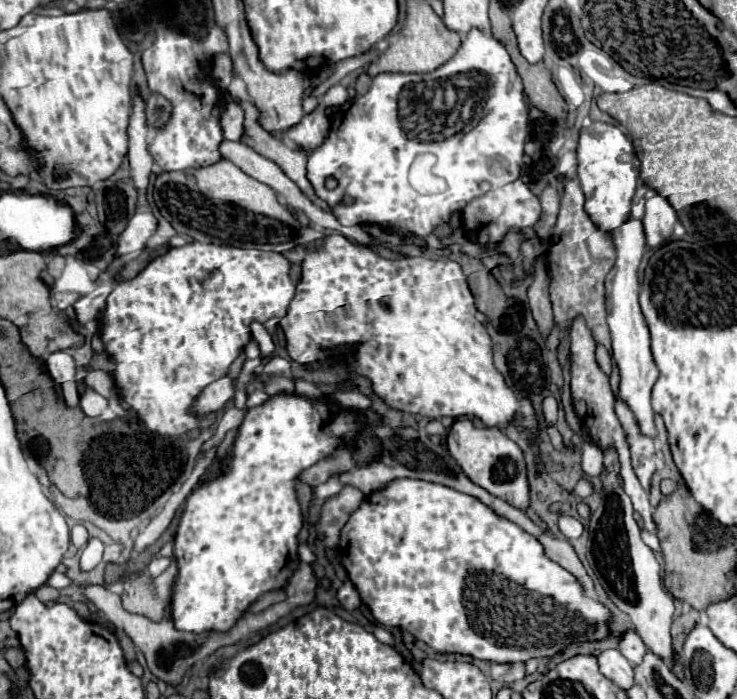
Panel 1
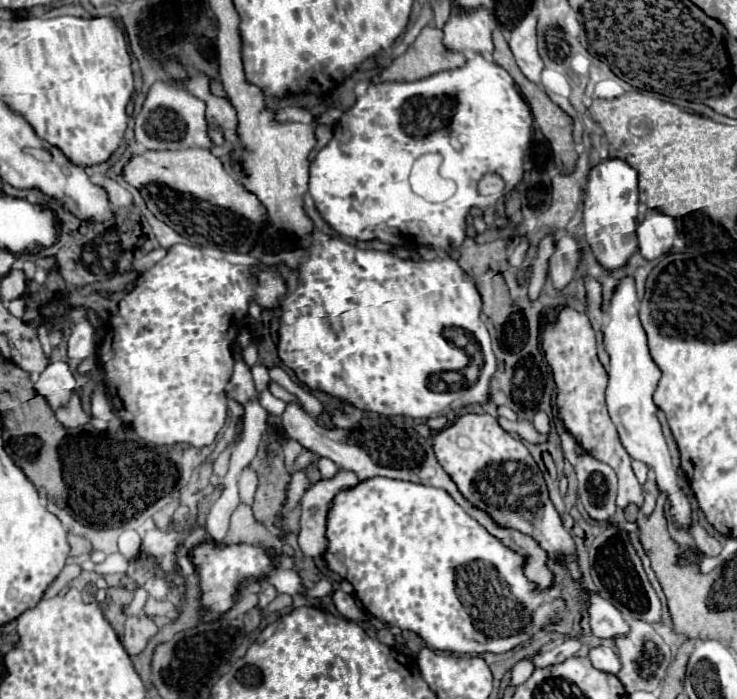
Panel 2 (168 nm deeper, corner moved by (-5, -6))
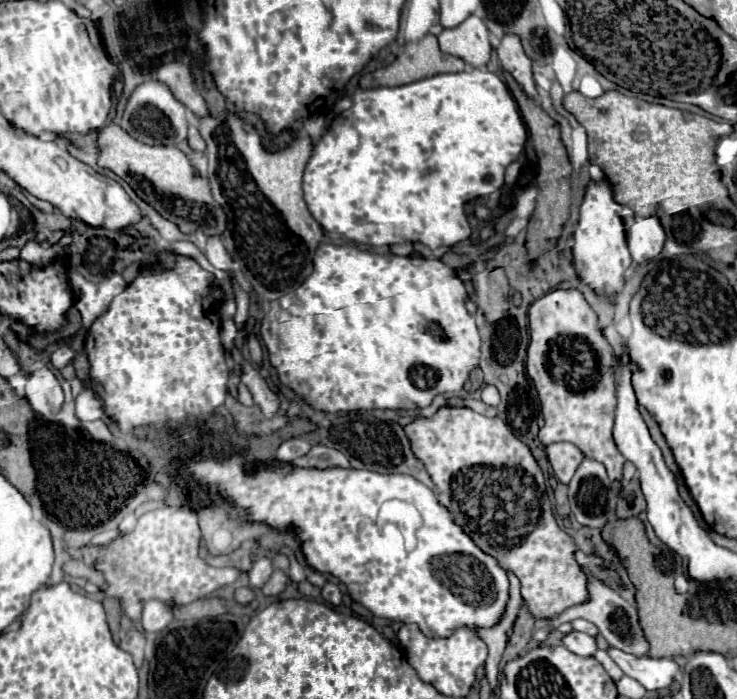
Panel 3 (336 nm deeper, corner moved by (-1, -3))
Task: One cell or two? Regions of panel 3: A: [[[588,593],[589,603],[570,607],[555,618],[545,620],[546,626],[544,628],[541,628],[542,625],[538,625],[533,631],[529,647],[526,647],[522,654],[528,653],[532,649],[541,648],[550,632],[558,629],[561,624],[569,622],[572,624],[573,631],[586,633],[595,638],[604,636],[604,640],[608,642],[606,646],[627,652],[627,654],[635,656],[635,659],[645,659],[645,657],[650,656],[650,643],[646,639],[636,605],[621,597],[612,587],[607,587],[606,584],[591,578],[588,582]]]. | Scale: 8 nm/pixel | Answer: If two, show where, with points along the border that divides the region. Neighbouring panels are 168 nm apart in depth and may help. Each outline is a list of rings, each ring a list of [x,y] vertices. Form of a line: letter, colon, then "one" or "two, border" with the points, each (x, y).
A: two, border (570, 622), (576, 618), (587, 619), (597, 628), (599, 635)

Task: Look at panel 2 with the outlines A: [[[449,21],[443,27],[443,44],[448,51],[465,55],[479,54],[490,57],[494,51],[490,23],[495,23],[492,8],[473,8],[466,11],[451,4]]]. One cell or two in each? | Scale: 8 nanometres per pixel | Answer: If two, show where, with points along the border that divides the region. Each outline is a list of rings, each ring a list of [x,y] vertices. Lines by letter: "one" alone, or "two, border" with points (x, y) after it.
A: one

